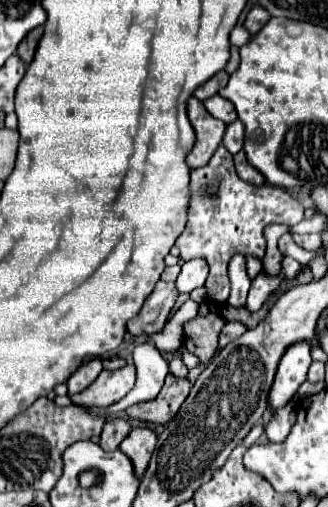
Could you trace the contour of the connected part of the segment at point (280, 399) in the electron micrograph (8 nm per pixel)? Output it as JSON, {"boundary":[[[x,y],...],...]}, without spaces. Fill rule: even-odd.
{"boundary":[[[308,342],[292,344],[286,350],[286,354],[280,360],[270,394],[268,394],[268,406],[272,408],[272,412],[284,408],[292,400],[292,396],[298,392],[298,388],[306,380],[306,372],[308,372],[310,362],[312,362],[312,358],[310,358],[310,344]]]}

